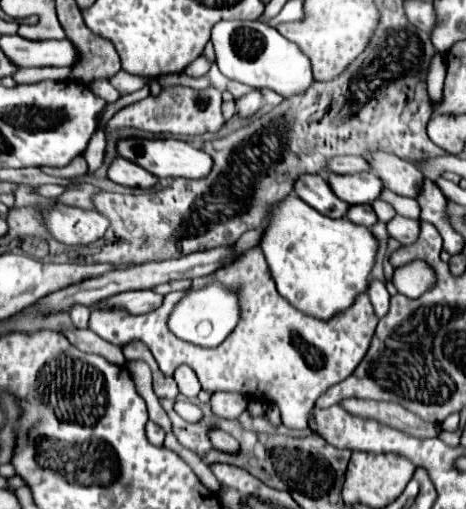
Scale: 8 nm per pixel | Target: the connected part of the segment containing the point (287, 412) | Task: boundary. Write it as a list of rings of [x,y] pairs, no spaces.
[[[257,246],[247,250],[233,266],[227,266],[227,270],[217,270],[217,274],[211,274],[209,278],[199,278],[193,286],[205,286],[205,282],[211,282],[213,278],[219,278],[219,282],[225,282],[227,286],[241,286],[243,314],[237,330],[233,330],[233,334],[229,334],[217,348],[193,346],[177,340],[169,332],[169,310],[173,310],[173,302],[181,298],[181,292],[167,294],[157,310],[139,316],[117,314],[117,310],[97,310],[97,306],[93,306],[89,330],[119,348],[137,340],[143,342],[155,356],[161,372],[169,378],[173,378],[177,366],[185,364],[197,372],[203,390],[237,392],[249,400],[265,398],[281,410],[283,424],[289,430],[309,428],[317,398],[327,392],[327,388],[349,378],[369,350],[379,320],[373,314],[367,294],[357,300],[353,310],[345,310],[341,318],[321,322],[307,316],[277,292],[265,256]]]

